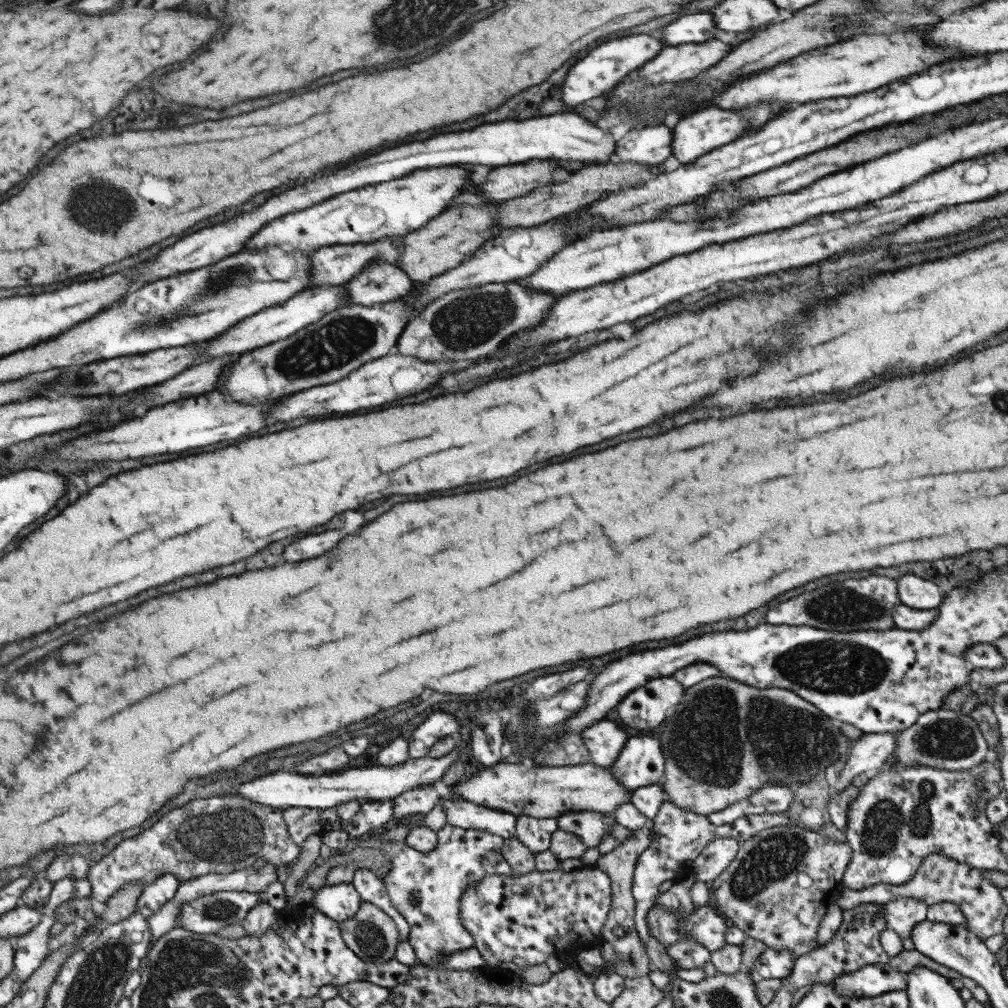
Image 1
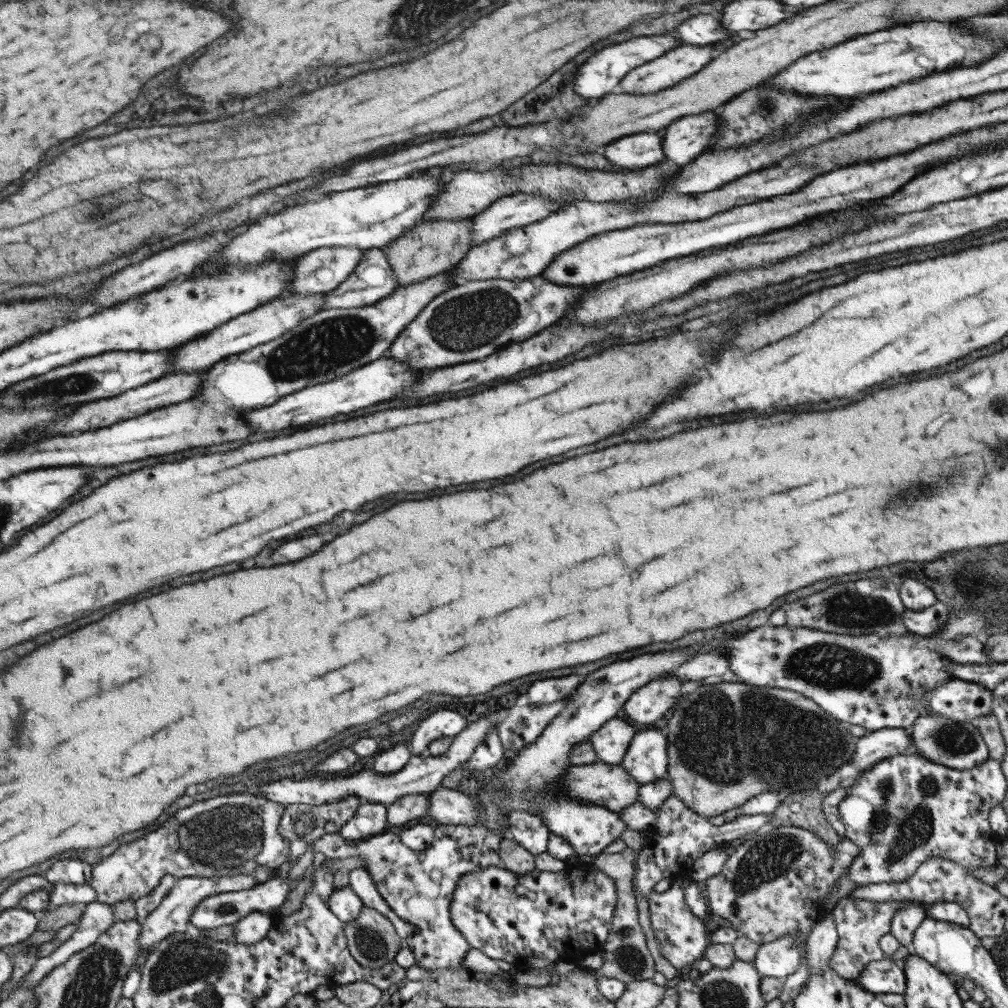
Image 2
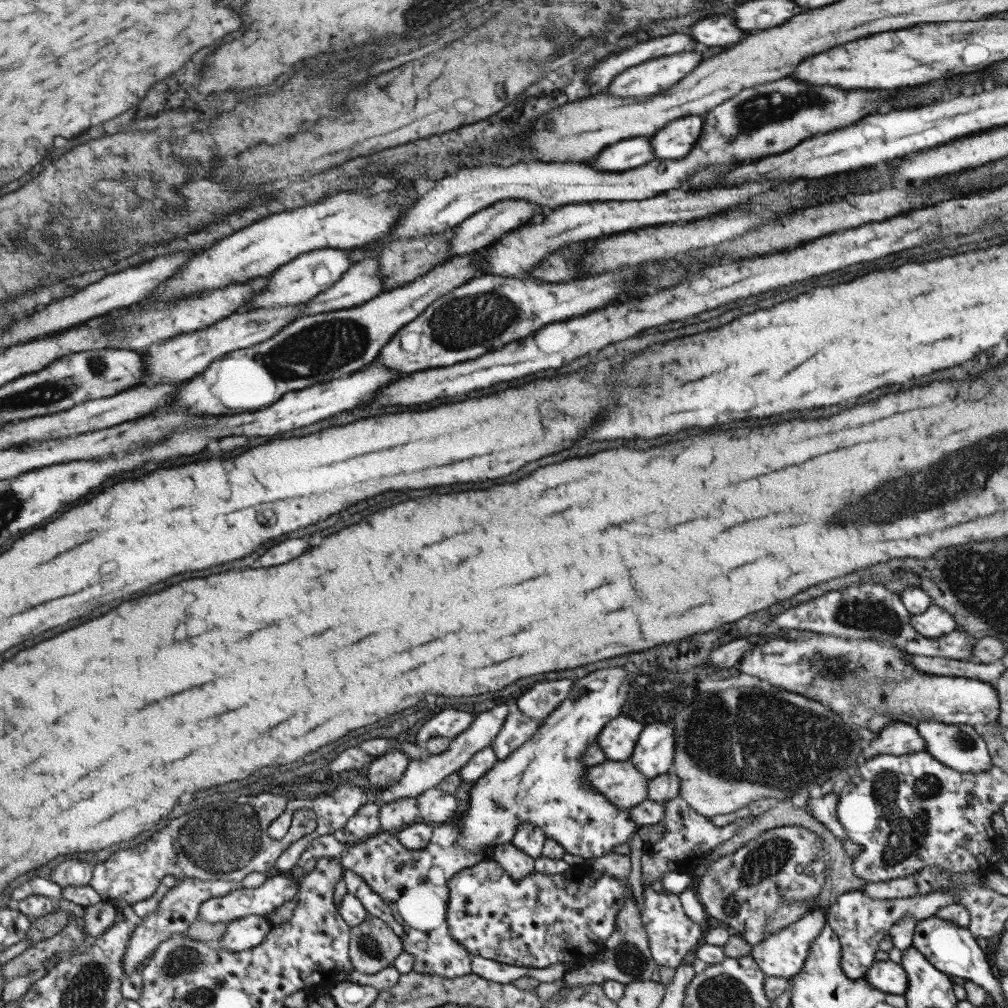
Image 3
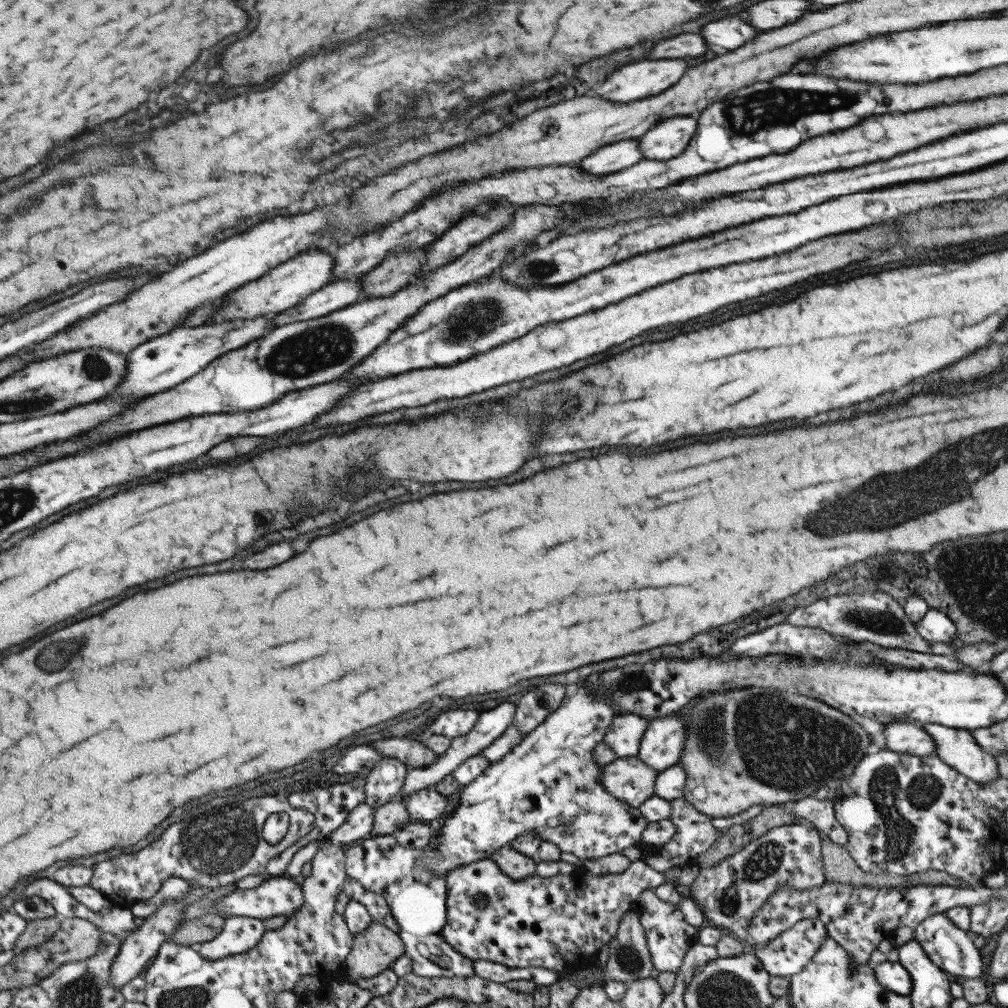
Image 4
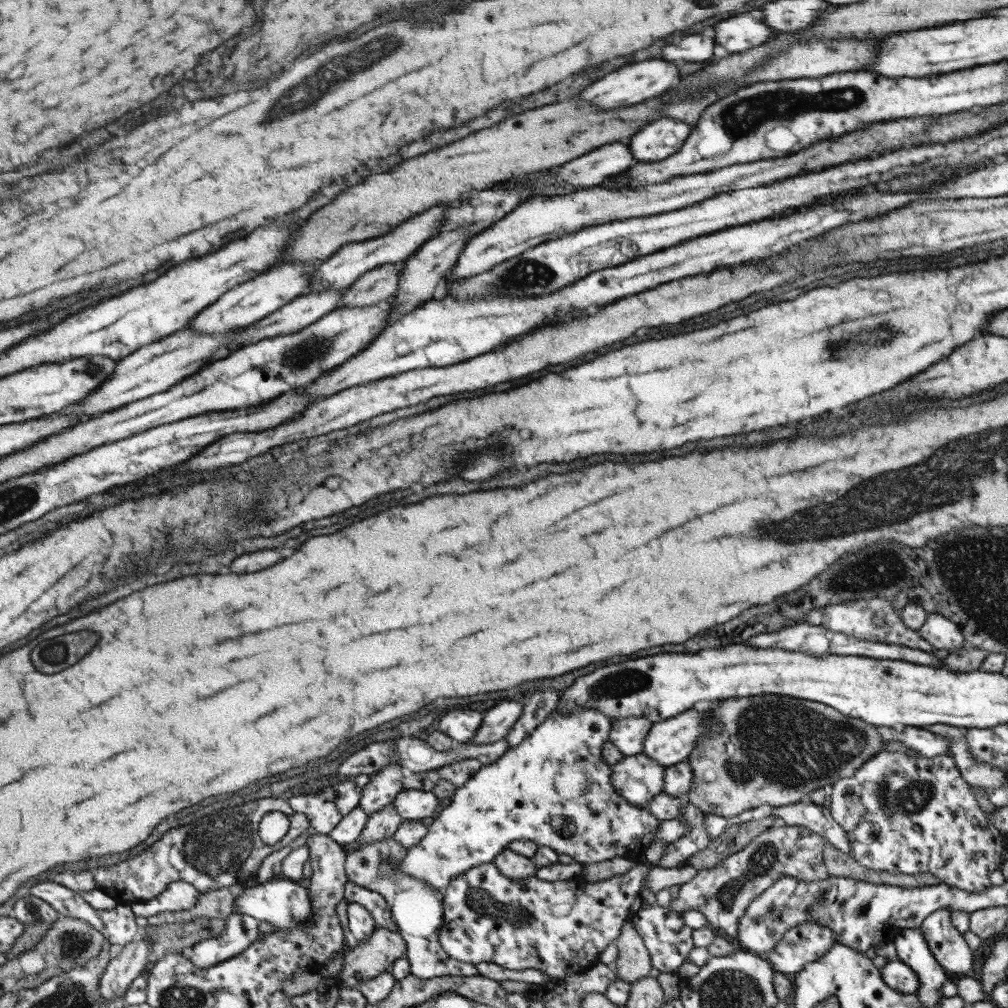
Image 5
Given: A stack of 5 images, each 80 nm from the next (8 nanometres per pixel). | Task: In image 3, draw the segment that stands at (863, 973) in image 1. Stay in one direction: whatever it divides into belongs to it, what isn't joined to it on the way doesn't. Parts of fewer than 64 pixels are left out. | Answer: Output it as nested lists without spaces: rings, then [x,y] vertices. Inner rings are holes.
[[[890,960],[873,961],[863,978],[875,987],[875,990],[893,995],[903,996],[907,988],[905,972],[899,963],[894,964]]]

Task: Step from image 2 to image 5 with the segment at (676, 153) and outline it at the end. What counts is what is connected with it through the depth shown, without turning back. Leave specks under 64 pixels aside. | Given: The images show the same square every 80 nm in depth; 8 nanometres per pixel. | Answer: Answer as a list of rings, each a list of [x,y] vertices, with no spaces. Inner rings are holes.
[[[661,116],[635,131],[626,145],[636,162],[657,162],[677,151],[691,128],[682,120]]]

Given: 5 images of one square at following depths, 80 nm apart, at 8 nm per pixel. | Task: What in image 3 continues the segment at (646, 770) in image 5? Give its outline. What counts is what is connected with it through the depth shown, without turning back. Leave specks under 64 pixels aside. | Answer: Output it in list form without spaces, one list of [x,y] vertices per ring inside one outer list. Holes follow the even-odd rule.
[[[607,761],[585,771],[586,781],[620,809],[629,809],[646,799],[648,778],[626,761]]]

